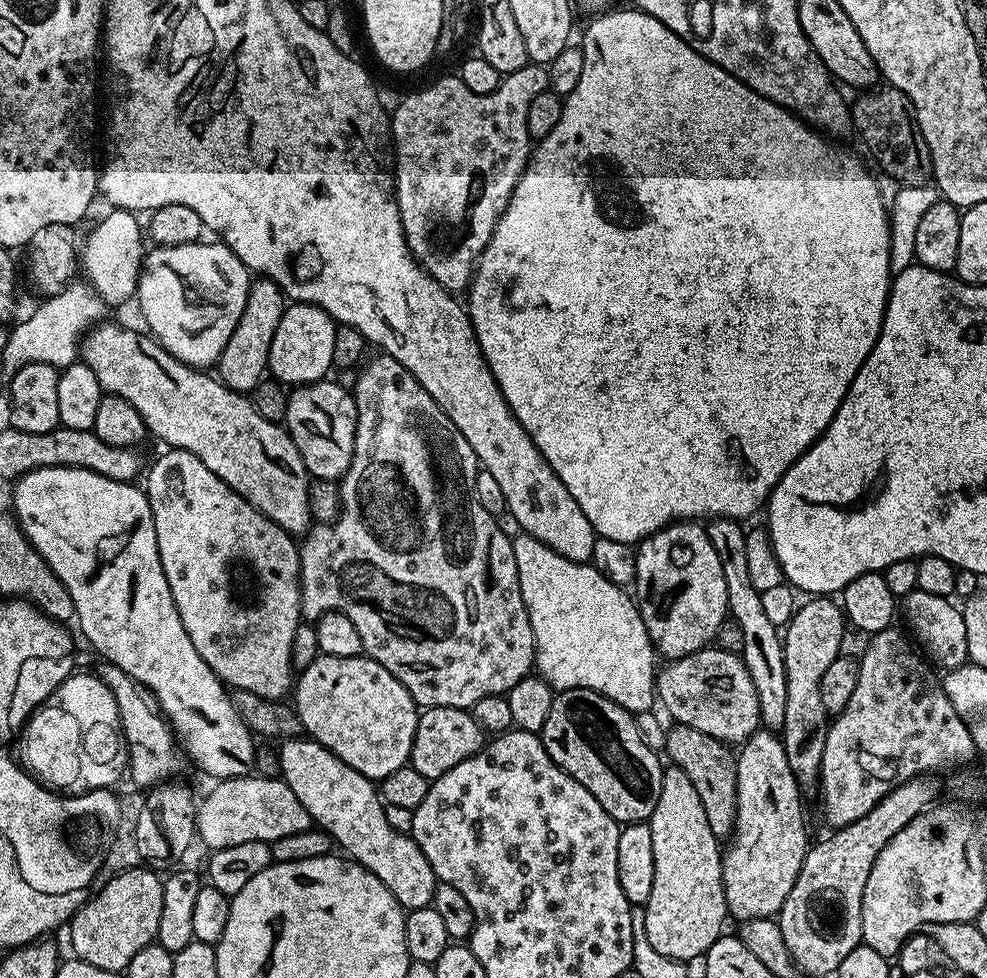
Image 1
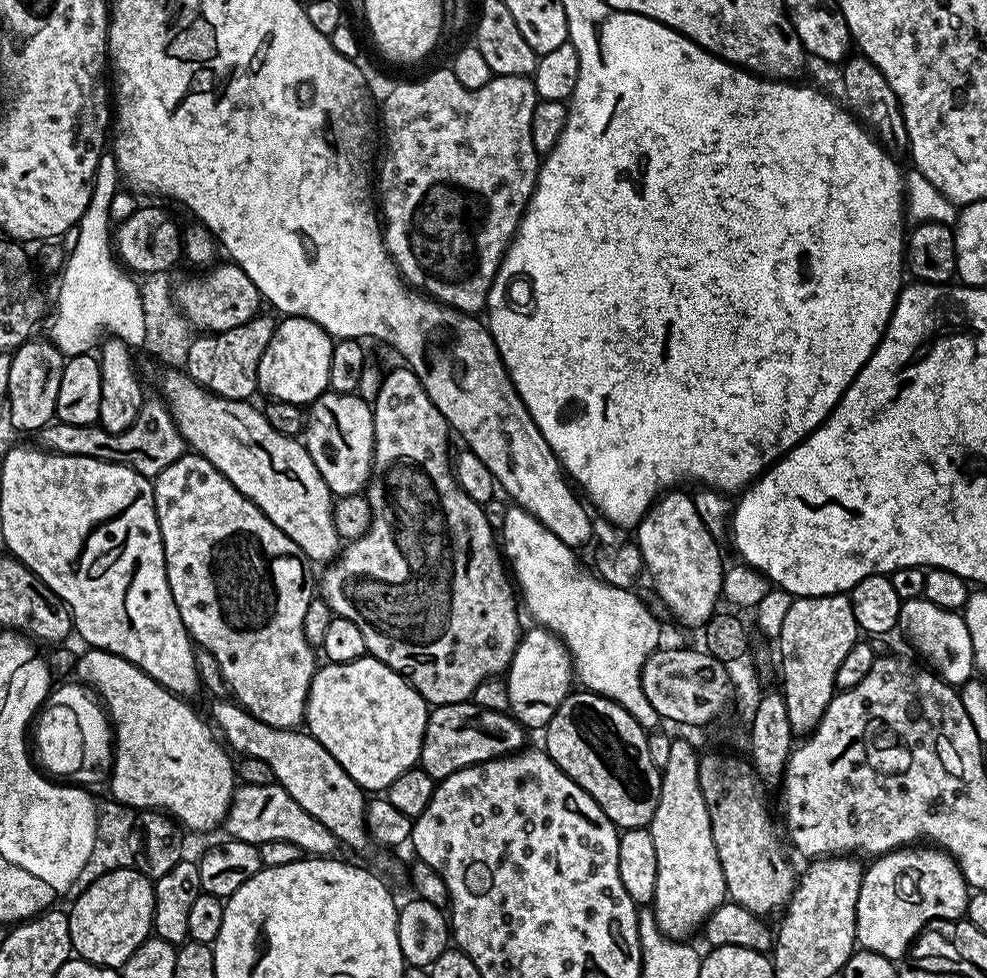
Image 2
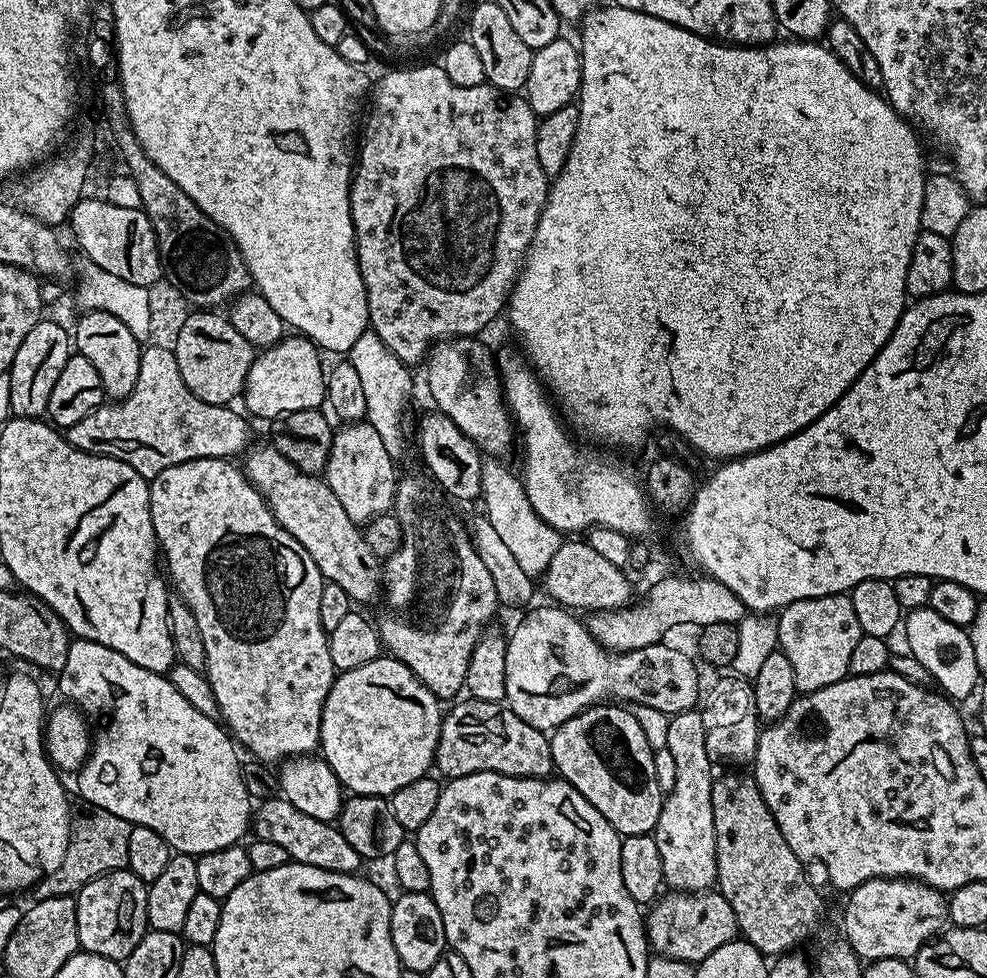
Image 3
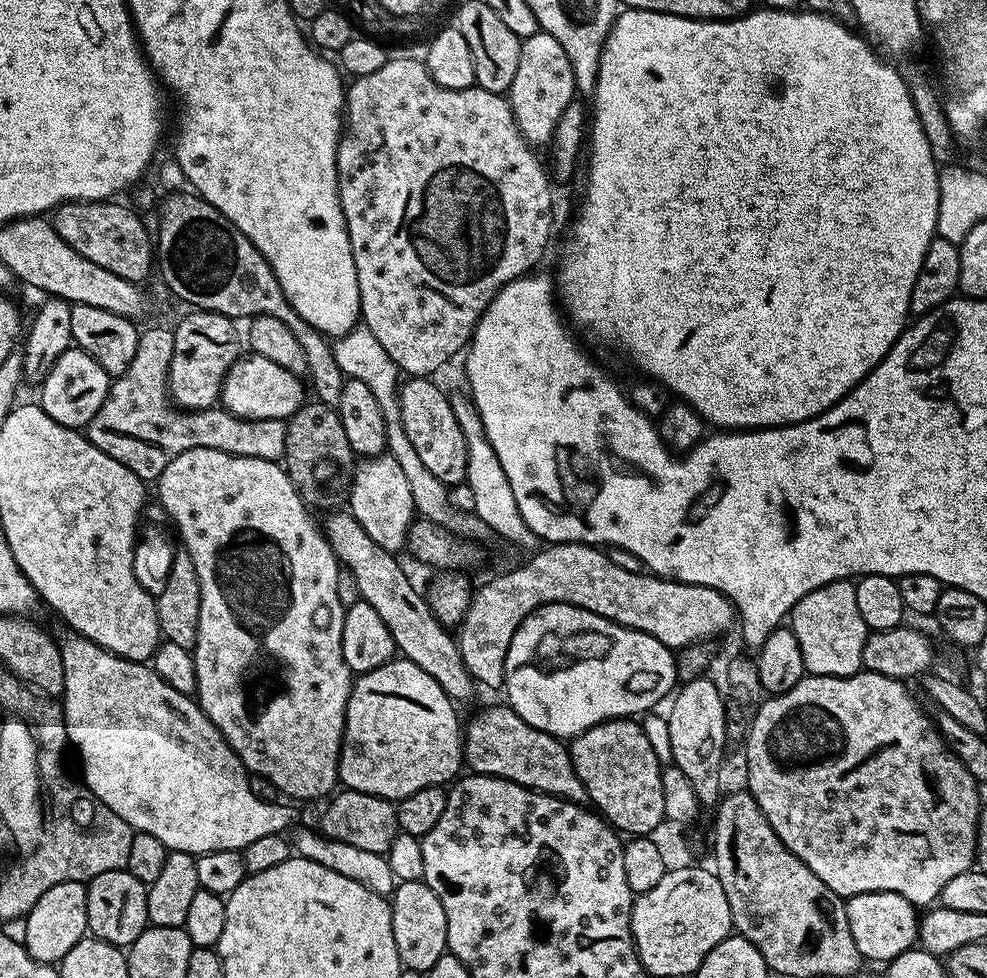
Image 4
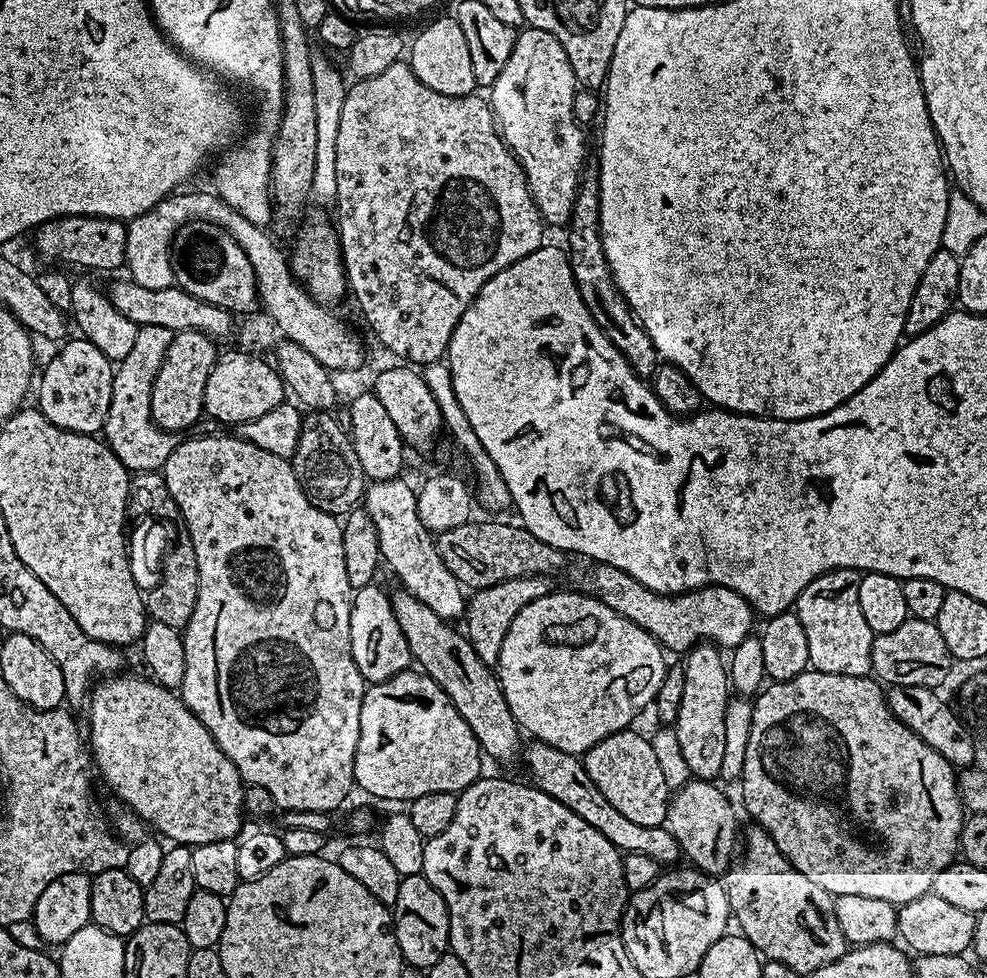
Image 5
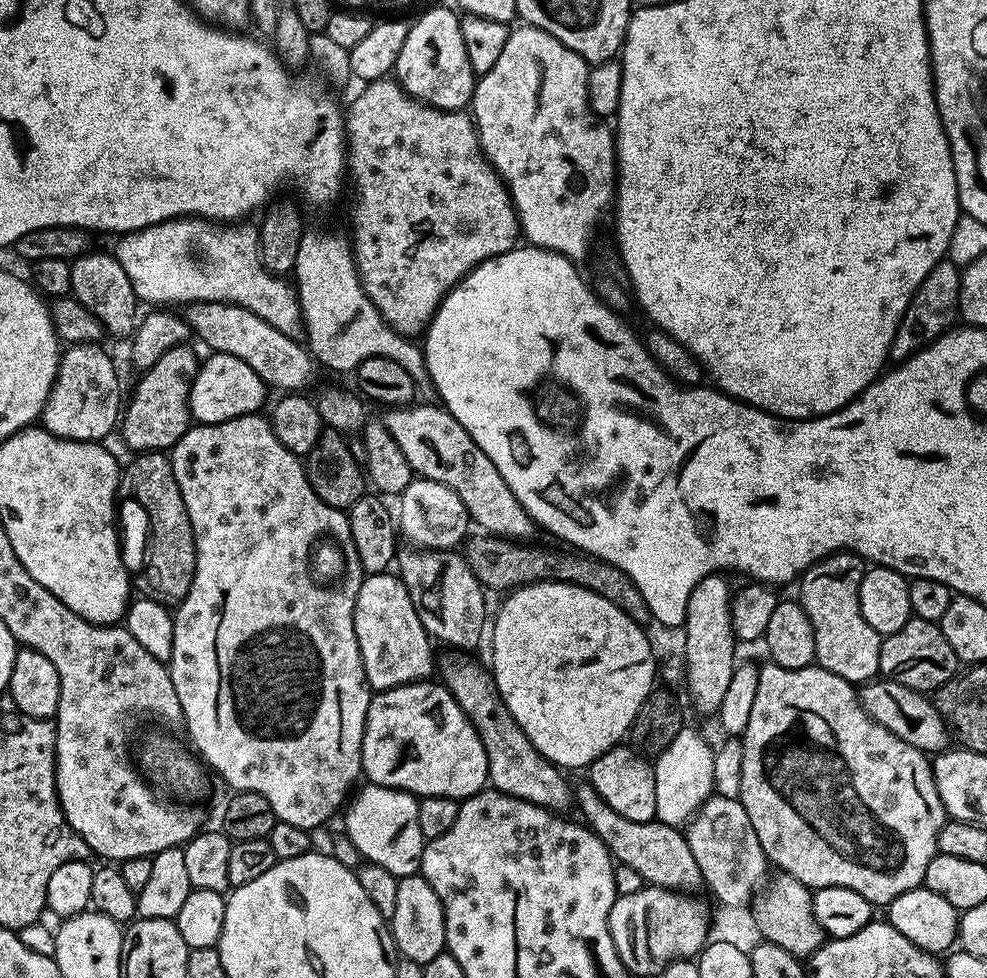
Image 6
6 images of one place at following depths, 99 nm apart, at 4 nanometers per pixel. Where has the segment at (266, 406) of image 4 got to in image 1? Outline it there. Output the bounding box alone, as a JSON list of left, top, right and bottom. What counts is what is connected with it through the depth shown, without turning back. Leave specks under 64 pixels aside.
[268,302,338,386]

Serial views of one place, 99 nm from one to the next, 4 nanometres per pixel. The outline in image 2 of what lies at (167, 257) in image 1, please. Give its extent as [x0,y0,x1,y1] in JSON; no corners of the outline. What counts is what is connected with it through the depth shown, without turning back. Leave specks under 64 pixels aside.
[174,262,262,334]

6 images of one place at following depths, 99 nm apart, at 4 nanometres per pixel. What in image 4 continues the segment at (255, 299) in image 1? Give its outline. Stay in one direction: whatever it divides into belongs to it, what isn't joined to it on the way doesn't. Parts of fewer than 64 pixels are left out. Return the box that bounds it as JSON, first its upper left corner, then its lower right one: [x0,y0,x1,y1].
[168,310,242,412]

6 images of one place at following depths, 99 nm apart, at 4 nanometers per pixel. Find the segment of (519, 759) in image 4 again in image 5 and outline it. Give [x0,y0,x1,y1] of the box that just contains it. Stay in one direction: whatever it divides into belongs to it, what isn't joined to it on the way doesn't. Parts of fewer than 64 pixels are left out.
[522,739,682,866]

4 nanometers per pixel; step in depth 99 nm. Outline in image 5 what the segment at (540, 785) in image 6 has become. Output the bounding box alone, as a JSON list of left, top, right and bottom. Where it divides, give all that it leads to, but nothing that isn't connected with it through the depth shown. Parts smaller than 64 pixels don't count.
[391,590,522,764]

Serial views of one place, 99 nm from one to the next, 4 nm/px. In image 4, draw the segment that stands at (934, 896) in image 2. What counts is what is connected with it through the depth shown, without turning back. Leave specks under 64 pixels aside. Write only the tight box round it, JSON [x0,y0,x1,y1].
[846,892,918,962]

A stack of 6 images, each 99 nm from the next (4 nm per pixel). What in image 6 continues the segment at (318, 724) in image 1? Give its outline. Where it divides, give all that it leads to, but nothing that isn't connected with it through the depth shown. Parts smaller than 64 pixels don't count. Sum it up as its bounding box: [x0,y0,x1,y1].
[360,683,488,801]

